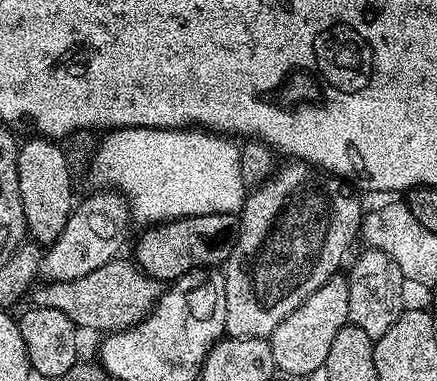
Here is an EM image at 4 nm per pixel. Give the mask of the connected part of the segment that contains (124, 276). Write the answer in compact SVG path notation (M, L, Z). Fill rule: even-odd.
M124 259L106 262L106 266L86 274L86 278L41 283L31 289L31 303L37 308L62 310L62 314L74 321L80 330L89 328L92 332L107 334L133 328L141 324L160 301L162 284L144 273L131 259Z

